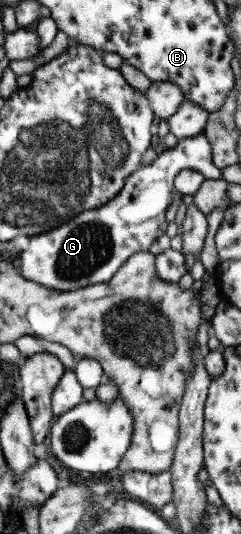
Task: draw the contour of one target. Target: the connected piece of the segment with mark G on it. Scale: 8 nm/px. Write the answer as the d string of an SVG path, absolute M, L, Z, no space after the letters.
M205 134L181 139L174 148L162 150L154 162L135 170L120 194L106 206L82 211L76 218L62 226L29 237L29 247L20 255L20 271L28 280L64 292L112 280L132 255L156 250L158 238L165 235L168 230L167 210L175 201L177 194L175 179L186 169L202 172L207 180L221 179L221 169L212 164L211 148Z

